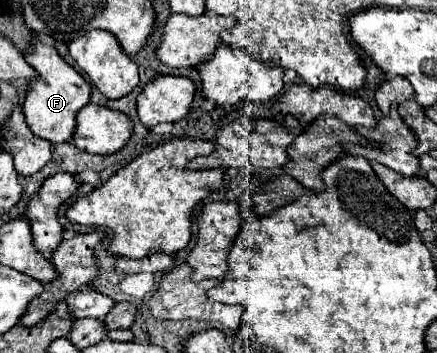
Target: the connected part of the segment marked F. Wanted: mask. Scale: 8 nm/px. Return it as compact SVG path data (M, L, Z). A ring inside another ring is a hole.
M39 37L33 39L33 49L31 53L25 53L25 59L39 73L39 77L29 83L29 93L23 101L27 125L35 135L47 139L53 145L73 141L77 113L91 101L91 85L71 65L67 65L53 47L41 43Z

